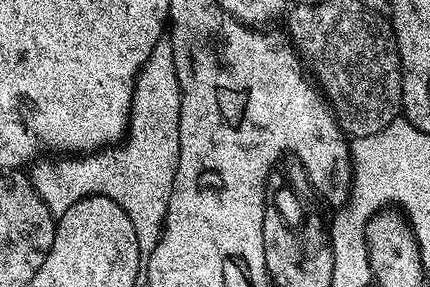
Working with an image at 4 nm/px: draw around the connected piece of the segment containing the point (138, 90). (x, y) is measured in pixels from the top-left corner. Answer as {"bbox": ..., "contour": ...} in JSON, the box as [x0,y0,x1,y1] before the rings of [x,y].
{"bbox":[30,39,180,254],"contour":[[[162,39],[136,74],[132,111],[128,115],[128,132],[123,144],[87,155],[76,155],[71,159],[60,159],[64,161],[37,160],[30,169],[34,191],[38,191],[42,203],[46,203],[55,218],[70,211],[70,207],[84,197],[99,195],[114,199],[128,212],[130,223],[134,223],[141,254],[152,253],[164,233],[170,191],[174,187],[174,175],[180,158],[179,122],[180,88],[178,75],[174,71],[174,51],[171,40]]]}

